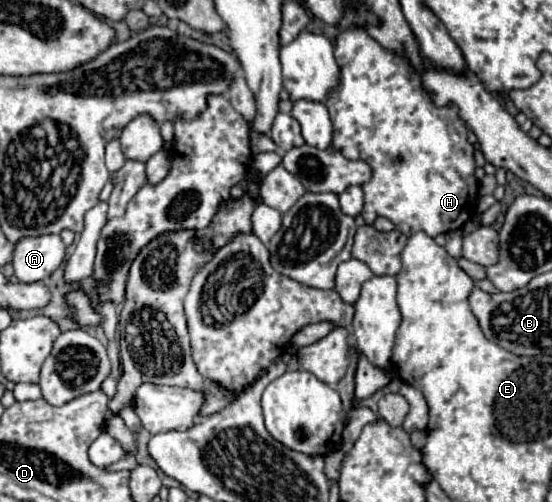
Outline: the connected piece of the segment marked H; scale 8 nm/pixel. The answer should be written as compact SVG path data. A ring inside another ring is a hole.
M362 28L342 30L338 34L334 54L340 66L340 84L326 100L326 108L334 124L332 146L342 156L350 160L364 160L372 168L370 182L362 184L362 218L366 224L374 224L376 218L384 216L406 236L422 230L432 238L462 228L476 212L478 180L474 176L474 146L468 142L468 128L460 118L458 108L454 104L436 106L418 74L414 74L400 56L372 40Z

